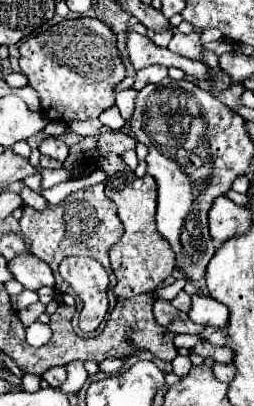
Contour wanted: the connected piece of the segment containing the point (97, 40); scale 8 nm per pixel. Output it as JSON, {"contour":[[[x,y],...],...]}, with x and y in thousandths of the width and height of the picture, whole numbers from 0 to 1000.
{"contour":[[[295,44],[248,49],[169,84],[146,84],[83,108],[75,163],[83,177],[114,192],[114,212],[130,212],[169,256],[169,281],[193,296],[272,300],[272,296],[343,296],[382,291],[406,271],[453,261],[453,212],[492,192],[492,163],[476,153],[476,133],[461,123],[453,79],[382,44]]]}

